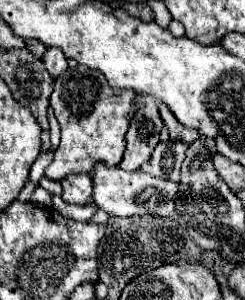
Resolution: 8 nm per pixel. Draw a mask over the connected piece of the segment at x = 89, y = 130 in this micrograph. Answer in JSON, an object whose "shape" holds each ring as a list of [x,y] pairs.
{"shape":[[[84,65],[64,71],[54,85],[50,105],[60,123],[62,141],[54,153],[54,161],[46,167],[46,177],[60,181],[70,173],[90,173],[96,161],[116,167],[124,155],[124,135],[128,131],[130,119],[136,111],[134,91],[116,91],[108,87],[108,81],[100,71],[92,71]]]}

